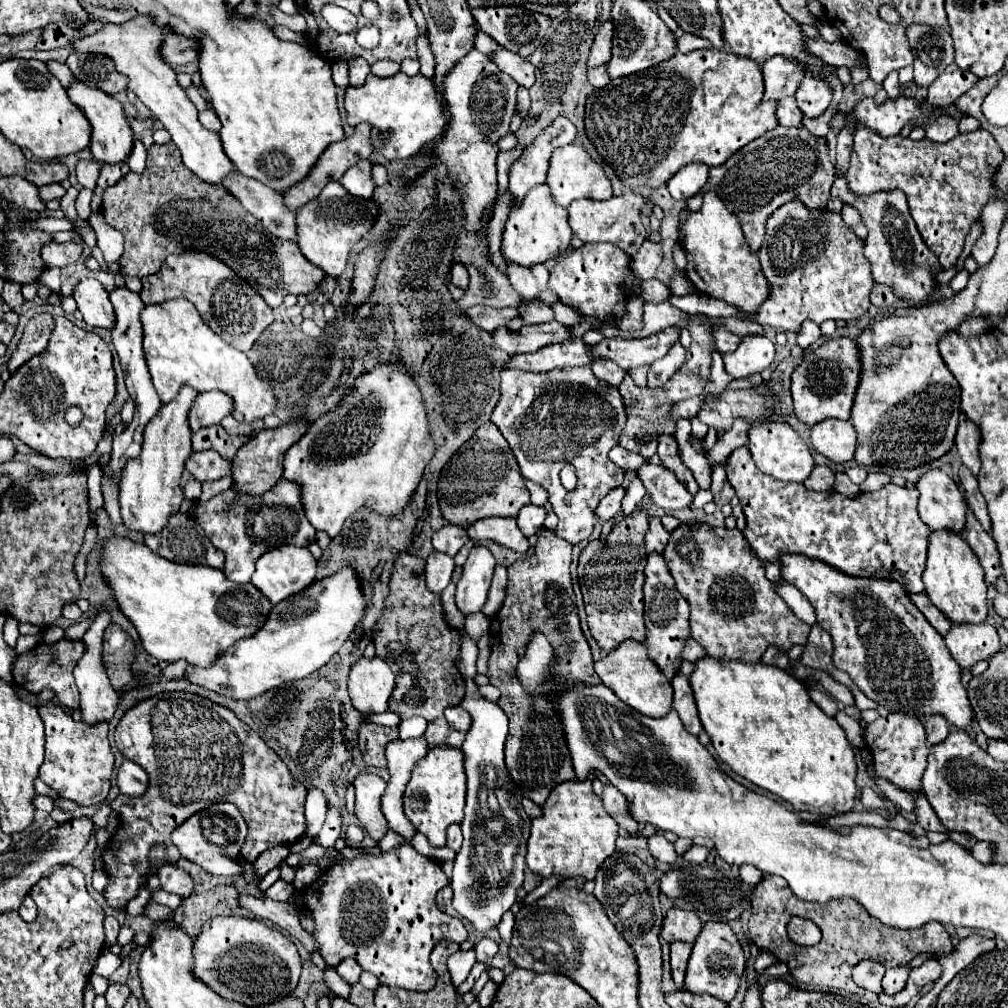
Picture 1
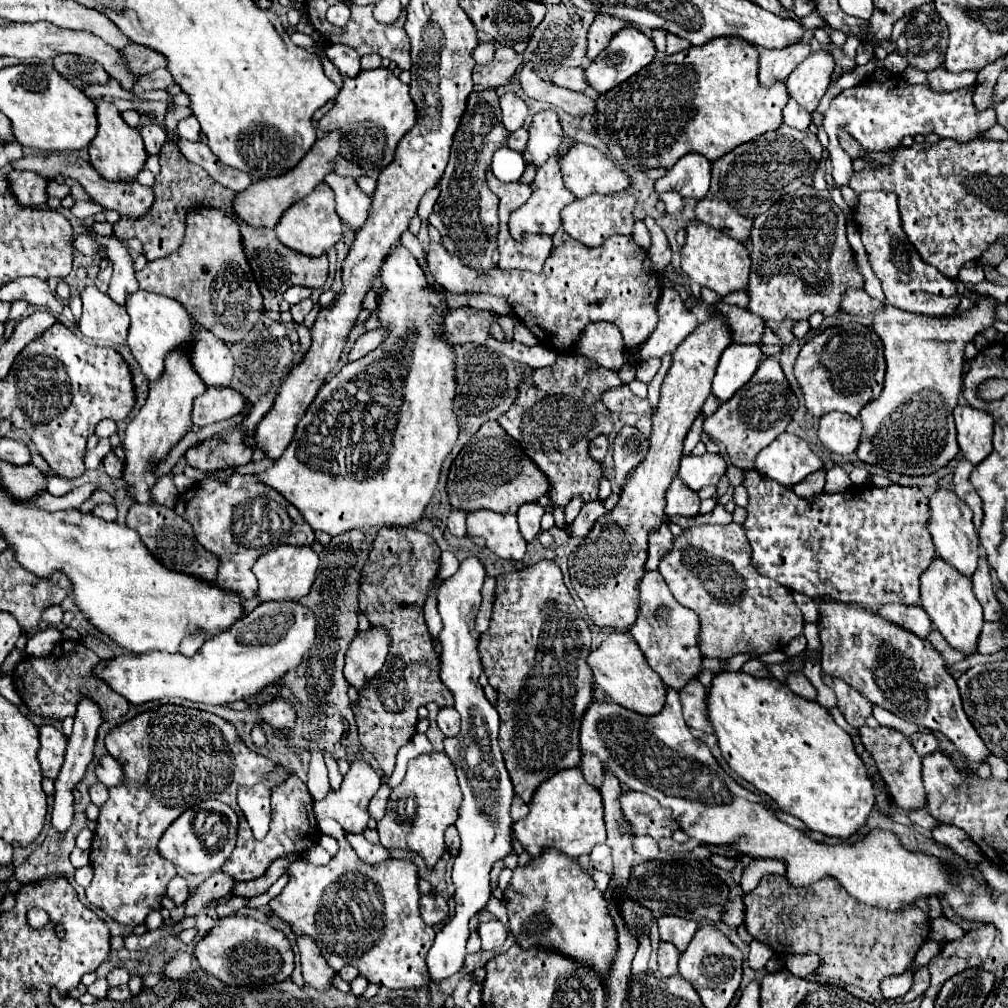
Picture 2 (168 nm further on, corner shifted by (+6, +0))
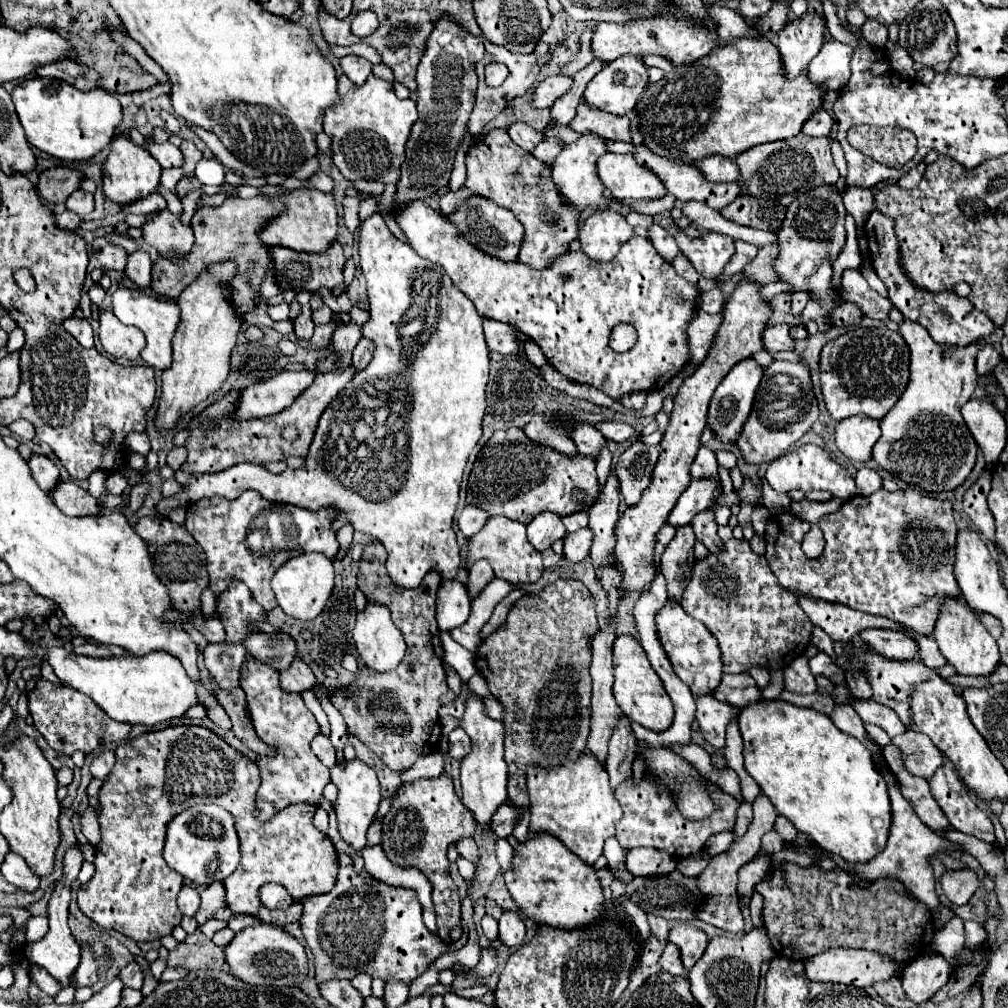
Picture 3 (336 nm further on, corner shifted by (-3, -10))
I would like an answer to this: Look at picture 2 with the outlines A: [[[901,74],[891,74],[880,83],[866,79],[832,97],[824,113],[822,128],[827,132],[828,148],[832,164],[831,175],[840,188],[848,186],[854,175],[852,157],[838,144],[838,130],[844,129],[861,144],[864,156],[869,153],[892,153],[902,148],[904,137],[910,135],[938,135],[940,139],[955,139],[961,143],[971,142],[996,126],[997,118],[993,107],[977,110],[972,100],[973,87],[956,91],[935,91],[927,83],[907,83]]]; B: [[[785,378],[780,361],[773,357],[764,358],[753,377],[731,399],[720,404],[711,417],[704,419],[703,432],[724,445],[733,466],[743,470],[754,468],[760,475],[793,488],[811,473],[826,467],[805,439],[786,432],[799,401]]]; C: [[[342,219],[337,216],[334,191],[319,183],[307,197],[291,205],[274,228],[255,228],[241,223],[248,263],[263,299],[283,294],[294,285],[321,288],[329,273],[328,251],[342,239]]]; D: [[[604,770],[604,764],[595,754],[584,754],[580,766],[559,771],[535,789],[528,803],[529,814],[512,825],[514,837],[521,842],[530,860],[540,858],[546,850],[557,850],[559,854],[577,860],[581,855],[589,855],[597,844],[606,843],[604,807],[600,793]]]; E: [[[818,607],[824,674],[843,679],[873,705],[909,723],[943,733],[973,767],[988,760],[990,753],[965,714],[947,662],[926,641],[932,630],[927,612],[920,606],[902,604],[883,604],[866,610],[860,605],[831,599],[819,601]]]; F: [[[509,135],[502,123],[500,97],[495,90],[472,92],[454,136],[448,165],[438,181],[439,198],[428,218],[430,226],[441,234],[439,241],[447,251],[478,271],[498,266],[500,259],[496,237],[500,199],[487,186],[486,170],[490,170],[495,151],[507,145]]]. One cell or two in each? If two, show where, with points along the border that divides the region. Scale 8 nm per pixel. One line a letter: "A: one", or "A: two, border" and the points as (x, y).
A: one
B: two, border (785, 432), (783, 431), (756, 455), (754, 468)
C: two, border (274, 228), (277, 238), (291, 249), (311, 256), (325, 254)
D: two, border (580, 766), (583, 777), (599, 788)
E: two, border (871, 612), (875, 612), (888, 621), (925, 638)
F: one

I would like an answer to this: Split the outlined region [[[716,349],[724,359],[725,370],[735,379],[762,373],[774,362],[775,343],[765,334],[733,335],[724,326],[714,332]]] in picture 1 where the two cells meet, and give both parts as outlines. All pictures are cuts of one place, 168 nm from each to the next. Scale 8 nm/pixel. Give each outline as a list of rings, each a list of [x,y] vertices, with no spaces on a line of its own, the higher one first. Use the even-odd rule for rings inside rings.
[[[718,326],[714,332],[714,340],[716,342],[716,349],[722,356],[737,349],[740,342],[740,336],[733,335],[733,333],[727,331],[724,326]]]
[[[765,334],[740,336],[739,346],[733,352],[722,355],[725,370],[735,379],[762,373],[774,362],[775,343]]]

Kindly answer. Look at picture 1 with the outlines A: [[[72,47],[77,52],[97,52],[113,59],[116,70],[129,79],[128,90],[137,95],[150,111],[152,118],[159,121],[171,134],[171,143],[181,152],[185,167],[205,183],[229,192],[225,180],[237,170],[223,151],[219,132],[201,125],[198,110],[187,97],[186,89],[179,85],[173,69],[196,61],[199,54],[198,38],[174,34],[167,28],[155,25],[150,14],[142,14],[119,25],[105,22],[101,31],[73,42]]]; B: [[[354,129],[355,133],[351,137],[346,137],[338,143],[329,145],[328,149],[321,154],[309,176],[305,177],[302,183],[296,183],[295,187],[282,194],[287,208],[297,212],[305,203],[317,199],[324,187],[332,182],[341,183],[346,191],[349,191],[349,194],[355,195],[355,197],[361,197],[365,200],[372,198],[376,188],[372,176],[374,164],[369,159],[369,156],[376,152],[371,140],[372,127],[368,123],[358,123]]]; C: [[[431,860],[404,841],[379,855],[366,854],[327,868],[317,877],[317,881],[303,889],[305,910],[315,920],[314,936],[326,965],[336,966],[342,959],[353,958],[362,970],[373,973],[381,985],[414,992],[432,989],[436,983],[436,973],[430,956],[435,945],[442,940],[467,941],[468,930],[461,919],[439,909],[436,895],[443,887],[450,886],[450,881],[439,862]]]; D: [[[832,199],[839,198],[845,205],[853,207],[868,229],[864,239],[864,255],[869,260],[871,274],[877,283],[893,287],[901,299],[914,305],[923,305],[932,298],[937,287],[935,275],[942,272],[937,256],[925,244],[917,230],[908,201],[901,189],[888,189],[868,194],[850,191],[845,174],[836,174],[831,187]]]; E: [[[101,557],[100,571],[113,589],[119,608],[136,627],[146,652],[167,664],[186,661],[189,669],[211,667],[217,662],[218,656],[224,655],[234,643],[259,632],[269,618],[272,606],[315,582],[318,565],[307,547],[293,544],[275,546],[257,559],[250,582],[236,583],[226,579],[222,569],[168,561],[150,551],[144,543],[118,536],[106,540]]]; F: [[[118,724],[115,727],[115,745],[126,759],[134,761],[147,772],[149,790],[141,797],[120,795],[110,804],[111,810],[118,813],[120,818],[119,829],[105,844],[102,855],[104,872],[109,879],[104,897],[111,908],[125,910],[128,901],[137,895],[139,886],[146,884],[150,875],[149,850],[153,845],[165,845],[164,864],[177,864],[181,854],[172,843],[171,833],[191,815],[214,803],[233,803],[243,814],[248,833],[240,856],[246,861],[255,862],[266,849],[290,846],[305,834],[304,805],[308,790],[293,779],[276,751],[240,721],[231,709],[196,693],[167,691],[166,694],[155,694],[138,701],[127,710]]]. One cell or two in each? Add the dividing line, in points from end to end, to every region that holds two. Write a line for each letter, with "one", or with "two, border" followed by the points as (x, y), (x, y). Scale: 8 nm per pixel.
A: two, border (172, 33), (169, 33), (161, 41), (158, 53), (166, 62), (173, 66)
B: two, border (368, 158), (365, 157), (357, 160), (338, 181)
C: one
D: one
E: two, border (250, 581), (269, 599), (272, 605)
F: one

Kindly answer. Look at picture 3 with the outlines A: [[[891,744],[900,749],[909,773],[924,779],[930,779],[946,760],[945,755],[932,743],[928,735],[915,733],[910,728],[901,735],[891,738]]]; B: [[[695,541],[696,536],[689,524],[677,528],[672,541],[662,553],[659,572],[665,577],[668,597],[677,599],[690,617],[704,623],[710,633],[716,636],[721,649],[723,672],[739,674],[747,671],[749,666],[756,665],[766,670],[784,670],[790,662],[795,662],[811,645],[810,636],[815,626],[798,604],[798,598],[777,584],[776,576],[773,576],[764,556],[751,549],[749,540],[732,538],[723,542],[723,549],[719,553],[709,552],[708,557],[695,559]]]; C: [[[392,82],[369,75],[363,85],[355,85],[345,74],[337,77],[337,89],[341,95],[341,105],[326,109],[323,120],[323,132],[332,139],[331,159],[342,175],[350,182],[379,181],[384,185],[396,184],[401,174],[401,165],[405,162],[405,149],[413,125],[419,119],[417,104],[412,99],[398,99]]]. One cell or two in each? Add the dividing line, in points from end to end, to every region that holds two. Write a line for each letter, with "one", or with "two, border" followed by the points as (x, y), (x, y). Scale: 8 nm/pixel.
A: one
B: two, border (695, 559), (692, 562), (690, 576), (683, 588), (679, 602)
C: one

